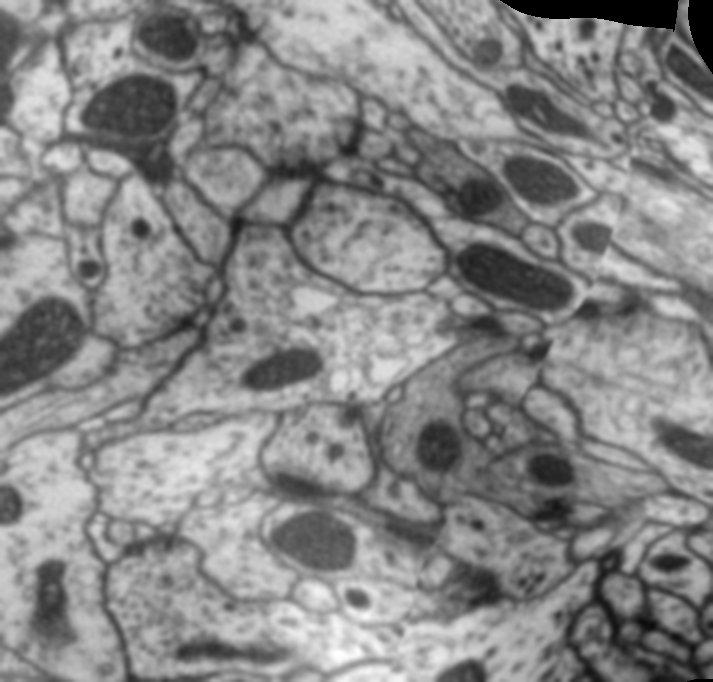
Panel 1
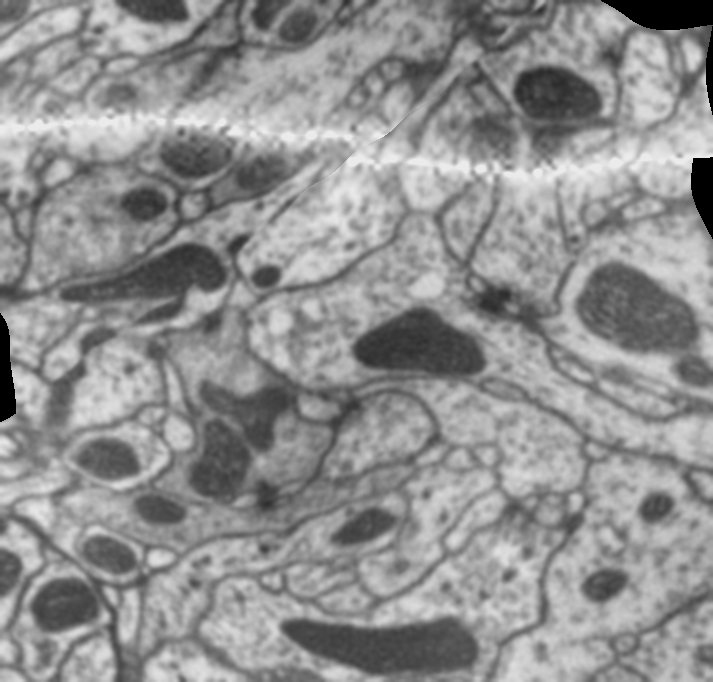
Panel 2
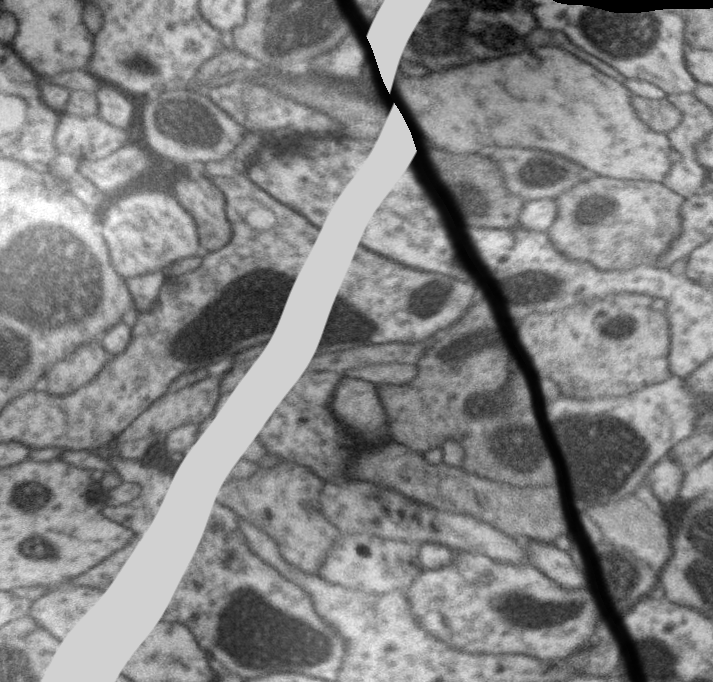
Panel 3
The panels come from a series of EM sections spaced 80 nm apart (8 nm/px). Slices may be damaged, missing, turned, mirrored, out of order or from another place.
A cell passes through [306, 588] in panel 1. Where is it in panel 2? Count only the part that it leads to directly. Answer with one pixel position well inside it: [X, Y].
[350, 600]

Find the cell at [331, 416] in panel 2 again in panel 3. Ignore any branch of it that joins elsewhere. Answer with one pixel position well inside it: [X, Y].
[393, 374]

